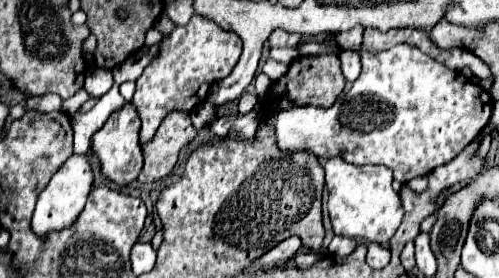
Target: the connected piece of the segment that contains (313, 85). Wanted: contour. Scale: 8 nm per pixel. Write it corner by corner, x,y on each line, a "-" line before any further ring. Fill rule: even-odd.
326,54
326,56
298,56
288,72
272,86
270,90
270,106
268,108
262,108
264,112
274,112
274,110
280,110
280,108
274,108
274,100
278,102
278,106
286,104
286,106
306,106
306,104
312,104
312,106
322,106
322,108
328,108
336,102
338,94
344,90
344,76
342,76
342,70
340,70
340,60
336,54

